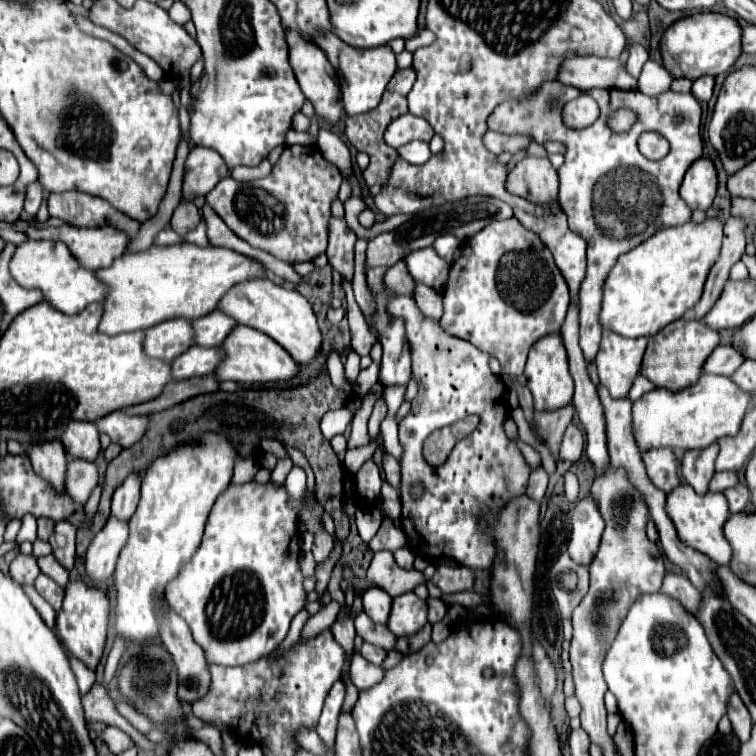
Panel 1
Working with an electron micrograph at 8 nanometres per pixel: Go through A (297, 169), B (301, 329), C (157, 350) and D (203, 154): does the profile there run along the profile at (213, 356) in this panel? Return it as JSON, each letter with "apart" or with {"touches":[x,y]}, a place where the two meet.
{"A":"apart","B":"apart","C":{"touches":[182,352]},"D":"apart"}

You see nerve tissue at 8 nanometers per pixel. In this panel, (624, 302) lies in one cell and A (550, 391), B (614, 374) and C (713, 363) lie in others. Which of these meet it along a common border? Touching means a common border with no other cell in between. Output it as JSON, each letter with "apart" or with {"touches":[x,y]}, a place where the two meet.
{"A":"apart","B":{"touches":[624,336]},"C":"apart"}

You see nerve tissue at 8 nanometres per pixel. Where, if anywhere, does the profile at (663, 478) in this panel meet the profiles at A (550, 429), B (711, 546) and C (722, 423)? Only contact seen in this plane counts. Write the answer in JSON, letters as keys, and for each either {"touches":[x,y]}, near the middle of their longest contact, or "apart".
{"A":"apart","B":{"touches":[674,488]},"C":{"touches":[661,447]}}

